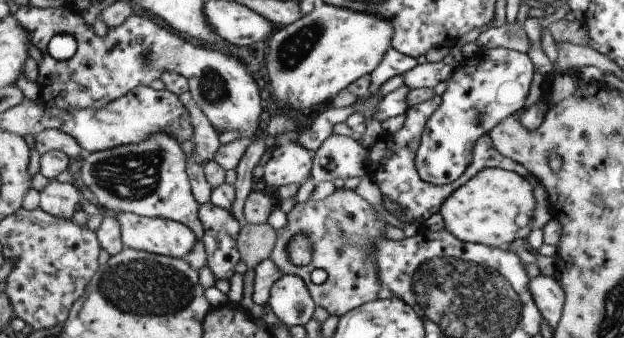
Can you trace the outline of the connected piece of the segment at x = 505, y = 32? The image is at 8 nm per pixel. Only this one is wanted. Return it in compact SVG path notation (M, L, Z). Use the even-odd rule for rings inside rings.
M515 20L498 28L490 28L481 33L476 41L479 49L507 48L521 53L531 51L531 40L525 27Z

